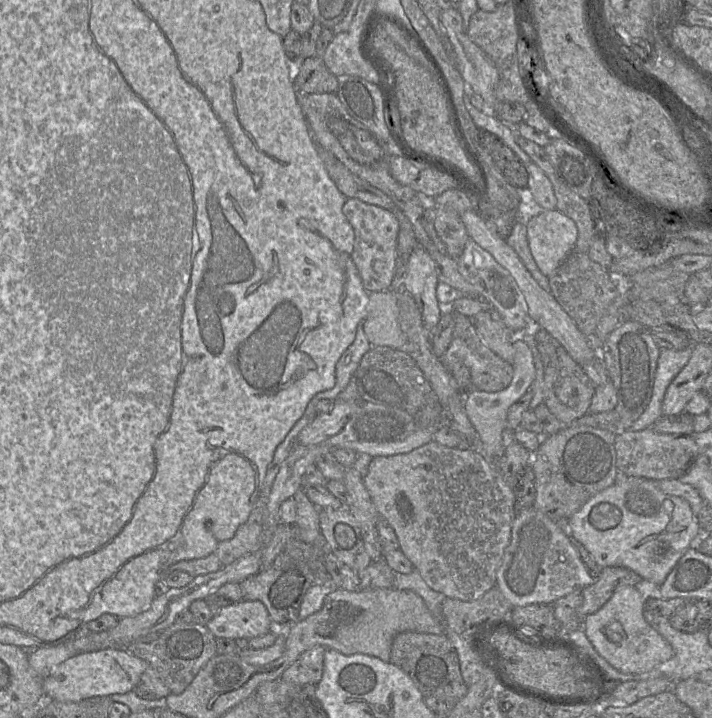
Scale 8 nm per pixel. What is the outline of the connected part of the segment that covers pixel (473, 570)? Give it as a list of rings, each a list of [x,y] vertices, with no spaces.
[[[433,440],[408,453],[391,456],[375,456],[372,458],[367,475],[363,478],[364,485],[374,503],[379,516],[387,520],[394,529],[399,541],[400,550],[412,562],[425,582],[434,590],[446,597],[462,601],[473,601],[483,596],[496,586],[497,571],[501,565],[505,549],[511,540],[512,523],[515,518],[516,496],[512,487],[504,480],[502,474],[492,467],[482,454],[470,449],[451,448]]]

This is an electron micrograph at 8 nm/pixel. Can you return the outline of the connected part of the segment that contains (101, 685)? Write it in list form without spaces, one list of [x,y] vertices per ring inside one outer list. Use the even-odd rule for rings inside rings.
[[[106,648],[76,654],[65,660],[43,680],[45,699],[79,702],[94,696],[133,691],[148,664],[125,648]]]

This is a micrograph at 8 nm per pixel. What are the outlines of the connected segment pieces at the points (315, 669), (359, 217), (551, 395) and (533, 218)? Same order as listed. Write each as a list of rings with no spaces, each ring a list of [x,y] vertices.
[[[324,646],[305,651],[282,673],[281,679],[301,687],[306,684],[317,685],[323,675],[325,651]]]
[[[347,198],[342,212],[353,227],[352,259],[367,292],[391,289],[395,283],[395,260],[399,222],[392,211],[368,204],[358,198]]]
[[[539,329],[535,340],[544,367],[543,403],[564,425],[569,425],[589,412],[595,387],[583,368],[548,331]]]
[[[533,209],[525,214],[525,225],[531,254],[541,273],[548,277],[574,251],[577,226],[557,209]]]

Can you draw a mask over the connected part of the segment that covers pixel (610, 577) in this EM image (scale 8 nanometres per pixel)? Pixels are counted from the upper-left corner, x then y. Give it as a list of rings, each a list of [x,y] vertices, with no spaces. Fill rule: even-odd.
[[[621,566],[602,568],[601,573],[599,574],[596,581],[593,584],[588,585],[581,590],[583,602],[578,608],[578,617],[579,619],[581,619],[581,627],[582,620],[587,615],[592,614],[598,609],[600,609],[610,599],[615,590],[625,586],[635,586],[637,588],[645,587],[644,581],[642,580],[641,576],[628,568]]]

